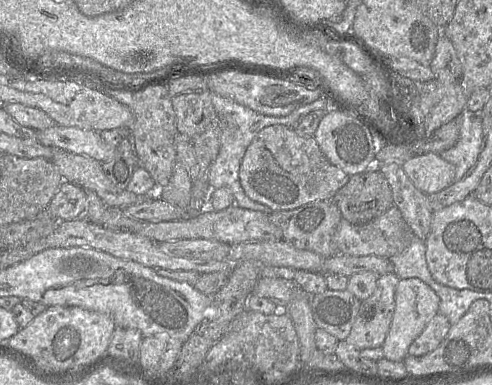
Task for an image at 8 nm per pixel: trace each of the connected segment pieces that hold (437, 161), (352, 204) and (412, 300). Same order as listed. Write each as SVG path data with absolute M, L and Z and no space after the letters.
M431 152L412 156L402 163L402 168L415 187L426 195L451 185L456 172L453 164Z
M378 167L350 176L347 184L339 189L331 200L339 208L342 219L354 225L366 224L394 206L390 186Z
M419 278L400 279L395 290L395 309L384 343L384 358L400 362L408 355L411 343L422 333L428 322L439 312L439 297Z

